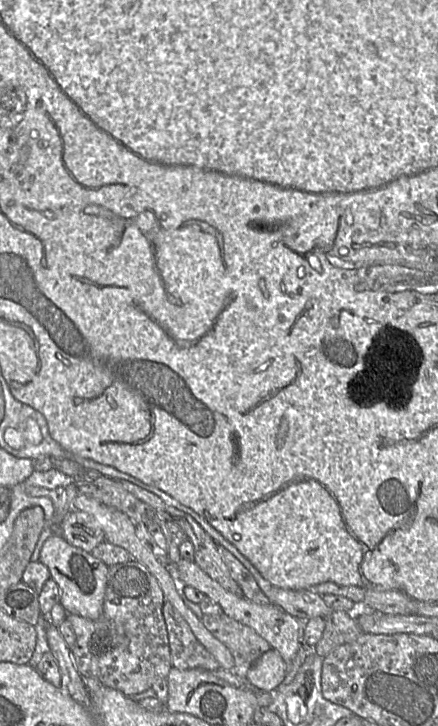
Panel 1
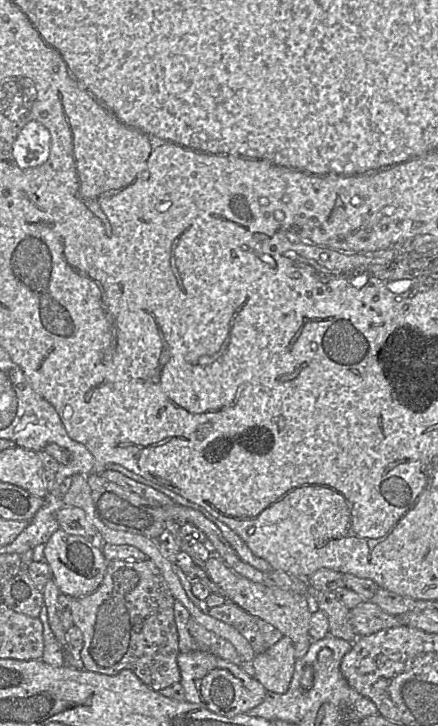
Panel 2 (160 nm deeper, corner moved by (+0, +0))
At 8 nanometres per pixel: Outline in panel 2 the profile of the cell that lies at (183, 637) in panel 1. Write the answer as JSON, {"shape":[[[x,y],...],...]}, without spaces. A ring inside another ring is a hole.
{"shape":[[[175,600],[173,609],[180,653],[207,652],[242,668],[244,662],[229,641],[197,623],[181,602]]]}

